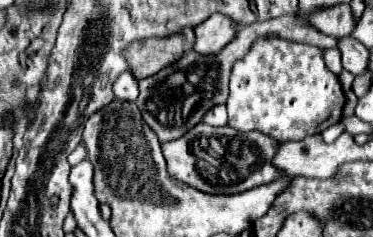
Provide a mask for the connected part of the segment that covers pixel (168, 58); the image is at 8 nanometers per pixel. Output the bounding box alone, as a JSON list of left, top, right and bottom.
[122,29,194,81]

